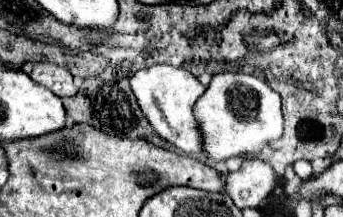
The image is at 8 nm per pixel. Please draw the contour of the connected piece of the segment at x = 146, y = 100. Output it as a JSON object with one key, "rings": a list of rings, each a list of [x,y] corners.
{"rings":[[[154,64],[150,68],[138,70],[130,78],[130,86],[140,104],[140,110],[146,114],[158,136],[172,142],[186,154],[202,152],[202,134],[198,130],[198,122],[194,118],[192,108],[196,100],[204,94],[206,86],[196,76],[192,76],[184,68],[174,68],[170,64]]]}

